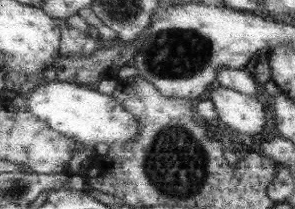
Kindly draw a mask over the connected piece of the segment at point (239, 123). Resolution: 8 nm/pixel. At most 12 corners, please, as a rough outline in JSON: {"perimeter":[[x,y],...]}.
{"perimeter":[[216,82],[207,99],[240,134],[264,131],[256,96]]}

